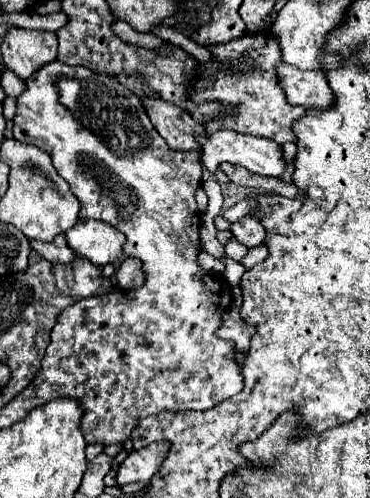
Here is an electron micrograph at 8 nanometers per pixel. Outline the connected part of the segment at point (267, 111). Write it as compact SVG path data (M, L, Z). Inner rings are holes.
M247 33L223 45L211 45L211 53L215 55L215 61L201 65L201 75L193 83L191 99L195 103L203 103L203 101L239 103L239 115L235 117L225 115L213 119L211 123L205 123L207 135L219 129L231 129L245 135L267 137L279 145L287 141L295 141L291 123L299 119L305 113L305 109L289 105L285 93L279 87L275 69L281 63L281 49L275 37L271 33Z

